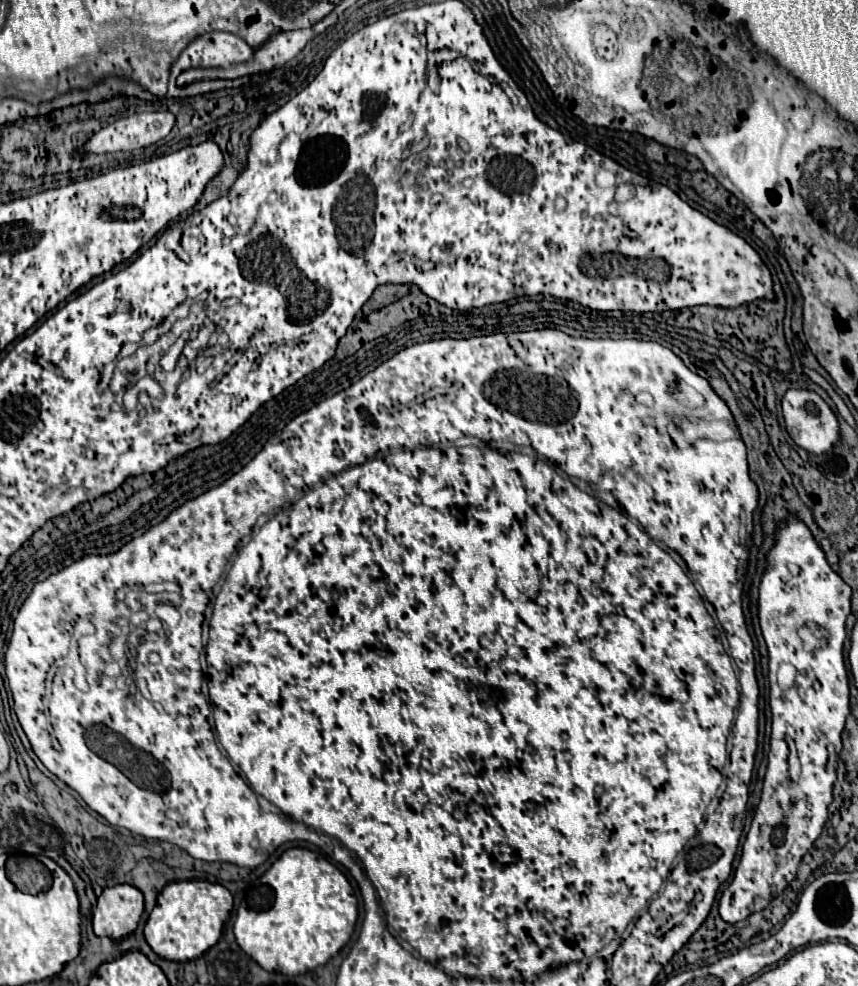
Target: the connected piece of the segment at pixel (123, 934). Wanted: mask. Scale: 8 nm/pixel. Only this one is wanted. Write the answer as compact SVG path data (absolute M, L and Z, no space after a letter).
M115 885L111 889L105 889L101 897L97 899L97 907L93 911L93 931L97 937L109 937L113 941L127 939L135 929L137 921L143 913L143 895L133 885Z

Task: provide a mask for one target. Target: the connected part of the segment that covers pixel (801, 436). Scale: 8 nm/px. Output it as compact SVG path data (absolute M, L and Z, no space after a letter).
M789 389L783 395L783 399L781 399L781 407L783 407L783 417L785 417L787 433L805 451L809 451L809 453L825 453L839 439L837 417L833 415L829 405L815 391Z

